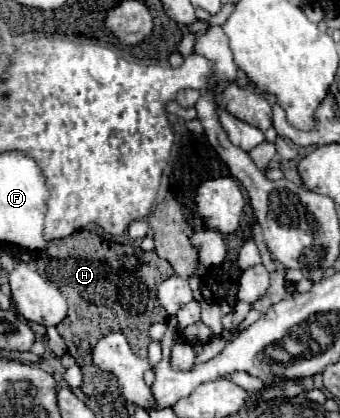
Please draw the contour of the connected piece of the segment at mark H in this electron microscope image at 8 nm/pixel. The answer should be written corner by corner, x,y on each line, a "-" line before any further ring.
76,231
64,239
50,241
48,249
36,259
36,267
38,273
52,281
68,299
68,317
64,321
64,329
58,325
58,331
68,339
68,353
76,359
84,373
82,391
90,399
98,399
100,393
106,391
114,391
114,395
118,395
116,379
94,365
92,349
110,331
120,331
126,335
130,349
136,355
146,357
150,343
148,327
156,321
168,319
168,313
162,305
158,305
156,289
166,277
174,275
172,265
162,261
154,251
146,253
134,245
106,241
92,231

